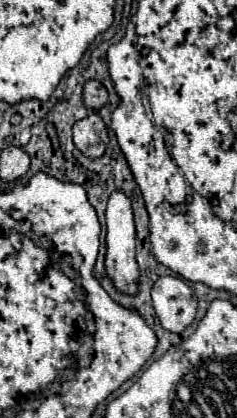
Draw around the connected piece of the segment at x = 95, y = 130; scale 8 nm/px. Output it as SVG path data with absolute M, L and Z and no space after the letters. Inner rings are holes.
M98 113L74 123L74 145L88 157L102 157L108 147L108 129Z

